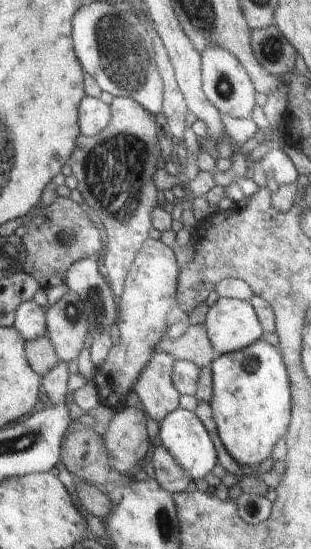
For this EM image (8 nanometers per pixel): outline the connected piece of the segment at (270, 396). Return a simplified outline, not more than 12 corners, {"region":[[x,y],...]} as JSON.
{"region":[[266,341],[218,355],[209,401],[230,457],[257,471],[292,421]]}

